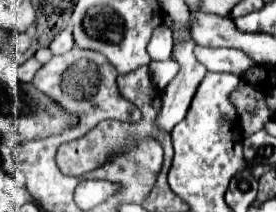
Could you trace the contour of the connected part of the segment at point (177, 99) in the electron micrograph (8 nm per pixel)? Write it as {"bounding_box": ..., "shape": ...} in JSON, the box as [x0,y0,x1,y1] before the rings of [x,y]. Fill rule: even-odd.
{"bounding_box":[157,40,207,132],"shape":[[[189,40],[173,52],[173,60],[179,62],[181,70],[163,90],[163,110],[157,118],[157,124],[161,130],[171,132],[173,126],[185,118],[191,98],[207,72],[205,66],[195,60],[193,48],[195,48],[195,42]]]}

